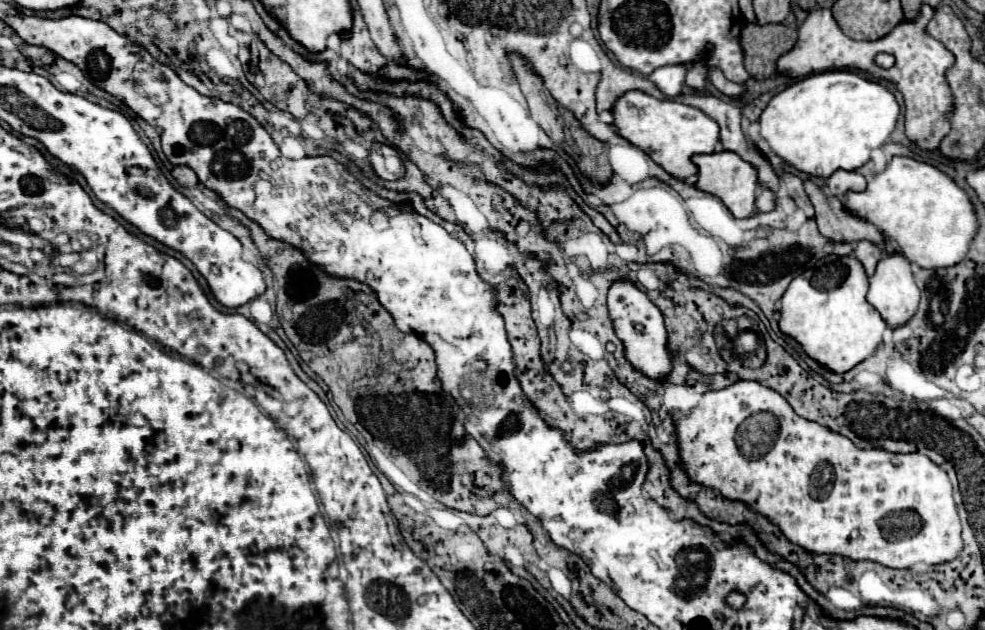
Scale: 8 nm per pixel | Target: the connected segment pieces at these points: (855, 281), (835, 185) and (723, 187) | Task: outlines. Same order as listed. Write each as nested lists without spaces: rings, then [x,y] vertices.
[[[827,255],[813,271],[795,277],[783,293],[777,321],[781,333],[793,337],[823,369],[847,373],[877,349],[887,329],[881,315],[865,299],[867,283],[863,265],[853,255]]]
[[[835,171],[827,179],[827,191],[835,197],[843,197],[847,191],[863,191],[865,185],[865,177],[857,171]]]
[[[721,151],[721,153],[711,153],[711,155],[693,155],[691,161],[699,169],[697,183],[695,183],[697,189],[719,197],[737,219],[745,219],[755,213],[753,199],[755,199],[755,191],[759,185],[757,185],[757,171],[753,169],[753,165],[739,159],[739,155],[731,151]]]

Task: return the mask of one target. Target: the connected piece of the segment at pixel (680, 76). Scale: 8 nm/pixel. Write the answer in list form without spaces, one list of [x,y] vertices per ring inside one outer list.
[[[669,65],[669,67],[659,67],[655,69],[647,79],[655,83],[655,87],[667,95],[667,97],[677,97],[681,95],[683,81],[685,81],[685,71],[687,65]]]

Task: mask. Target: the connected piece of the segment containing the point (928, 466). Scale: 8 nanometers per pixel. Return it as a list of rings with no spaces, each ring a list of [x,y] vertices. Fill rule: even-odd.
[[[737,381],[725,389],[707,391],[697,407],[689,413],[671,413],[671,419],[677,427],[679,463],[691,483],[717,489],[721,497],[749,505],[777,525],[787,541],[809,553],[843,555],[853,561],[877,561],[891,569],[909,569],[915,563],[951,561],[963,547],[951,483],[941,467],[919,453],[895,455],[879,449],[857,449],[847,437],[795,415],[779,393],[757,381]],[[853,531],[857,539],[851,539]]]

